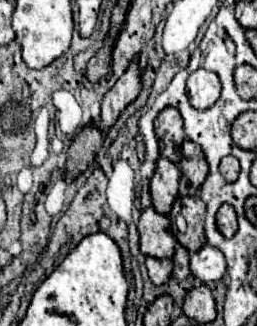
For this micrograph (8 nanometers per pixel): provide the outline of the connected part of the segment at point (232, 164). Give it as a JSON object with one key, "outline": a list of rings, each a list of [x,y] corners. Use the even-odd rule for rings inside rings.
{"outline":[[[223,157],[221,159],[221,165],[219,165],[219,171],[223,175],[223,179],[227,183],[233,183],[237,177],[239,177],[239,161],[235,157]]]}

